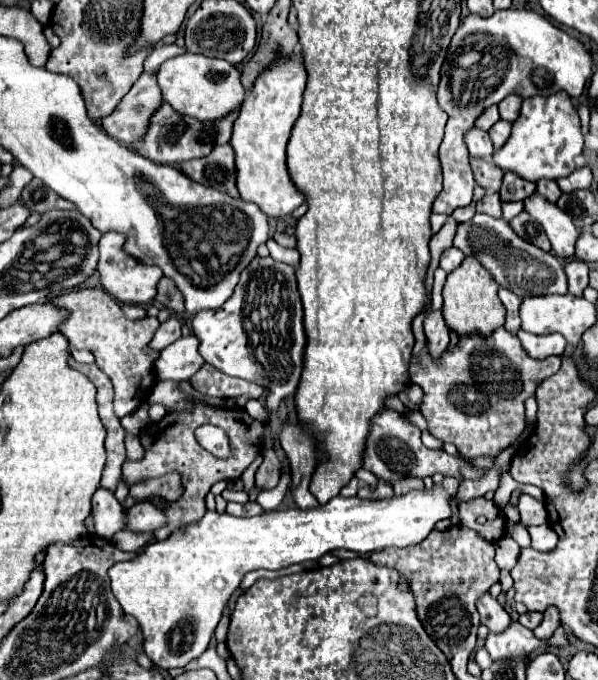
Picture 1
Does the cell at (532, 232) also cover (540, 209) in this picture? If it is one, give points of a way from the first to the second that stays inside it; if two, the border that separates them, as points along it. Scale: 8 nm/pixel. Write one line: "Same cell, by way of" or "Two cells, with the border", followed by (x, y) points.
Two cells, with the border (524, 210), (534, 220), (537, 220), (538, 224), (541, 224), (551, 242), (552, 252)

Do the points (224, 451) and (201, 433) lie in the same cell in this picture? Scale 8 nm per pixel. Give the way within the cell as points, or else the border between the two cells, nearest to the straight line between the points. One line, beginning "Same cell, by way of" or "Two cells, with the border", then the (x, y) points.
Same cell, by way of (225, 443)

